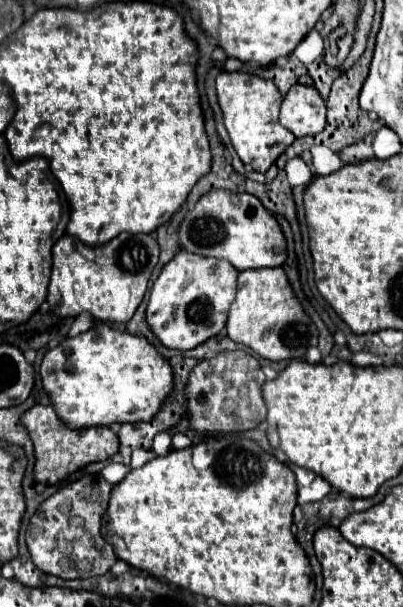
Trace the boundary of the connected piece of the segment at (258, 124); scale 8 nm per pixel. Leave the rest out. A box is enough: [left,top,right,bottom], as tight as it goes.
[217,72,295,172]

